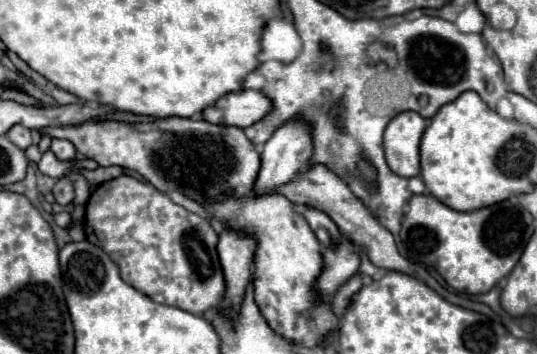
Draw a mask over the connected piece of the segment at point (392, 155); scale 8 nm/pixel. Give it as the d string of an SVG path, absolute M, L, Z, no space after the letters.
M402 112L390 120L384 132L384 154L390 170L404 178L420 174L420 138L426 120L416 112Z

